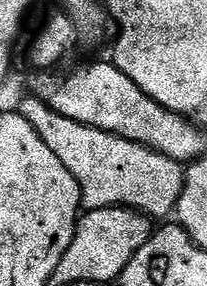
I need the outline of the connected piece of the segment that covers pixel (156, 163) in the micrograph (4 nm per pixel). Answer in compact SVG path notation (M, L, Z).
M28 96L21 102L19 113L35 132L63 160L63 168L75 176L81 189L81 204L85 210L126 206L137 210L150 220L165 218L177 209L177 201L185 183L186 167L182 163L163 156L158 150L132 142L118 134L108 134L85 126L75 120L59 116L48 102L36 96Z

